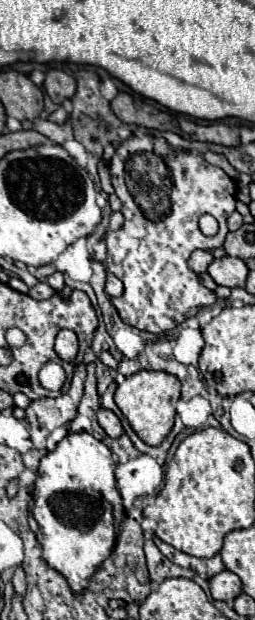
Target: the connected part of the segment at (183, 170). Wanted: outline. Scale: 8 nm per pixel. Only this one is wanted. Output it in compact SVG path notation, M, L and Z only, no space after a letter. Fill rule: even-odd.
M130 137L118 145L110 161L110 175L126 219L118 233L106 233L108 259L104 265L124 283L124 295L112 299L112 305L124 323L140 331L164 333L196 315L202 307L216 303L216 295L188 269L188 257L196 249L214 251L222 247L228 233L226 219L236 209L236 181L200 155L188 151L176 151L176 155L172 155L164 143L162 147L156 143L156 153L150 153L150 149L140 147L140 137ZM140 159L144 161L144 169L138 169L138 173L144 171L142 185L132 173L140 167ZM206 213L220 225L214 237L206 237L198 229L198 219Z

